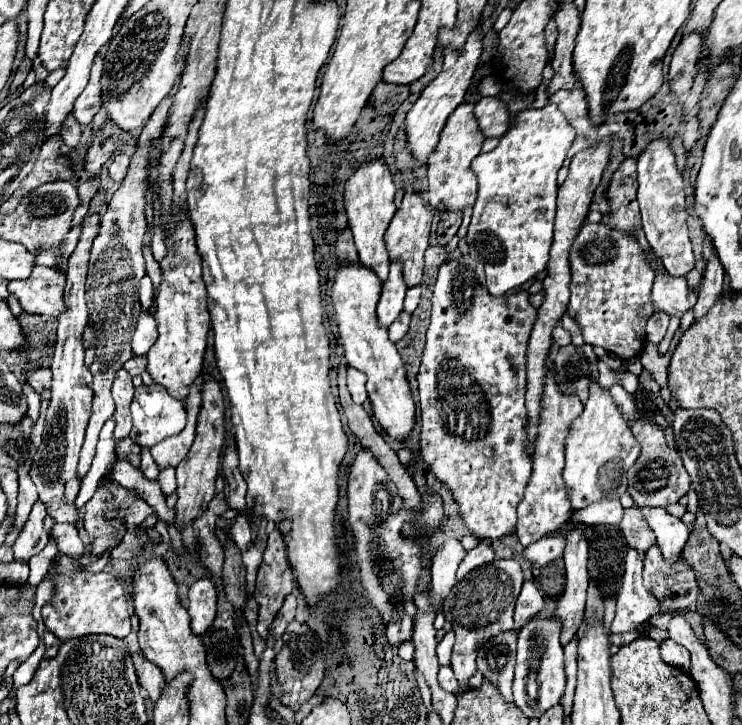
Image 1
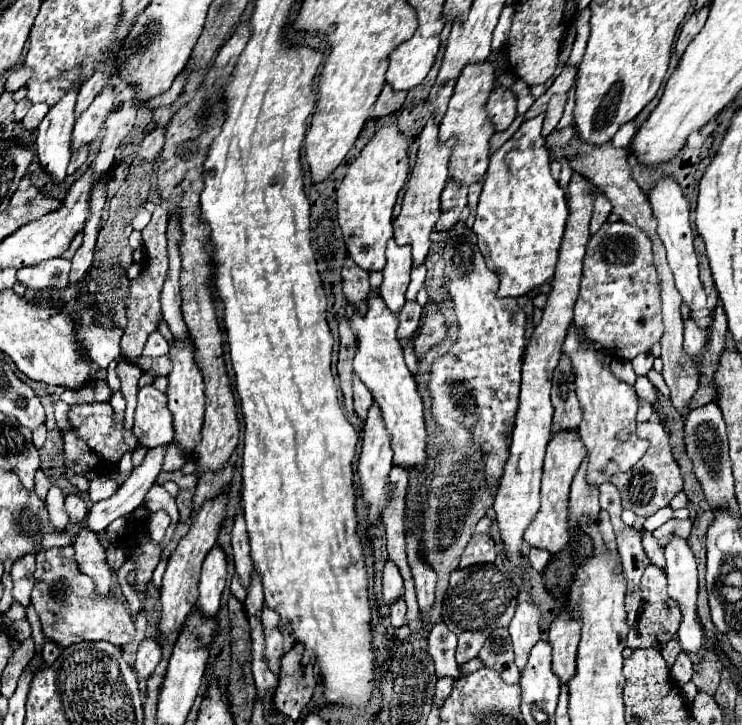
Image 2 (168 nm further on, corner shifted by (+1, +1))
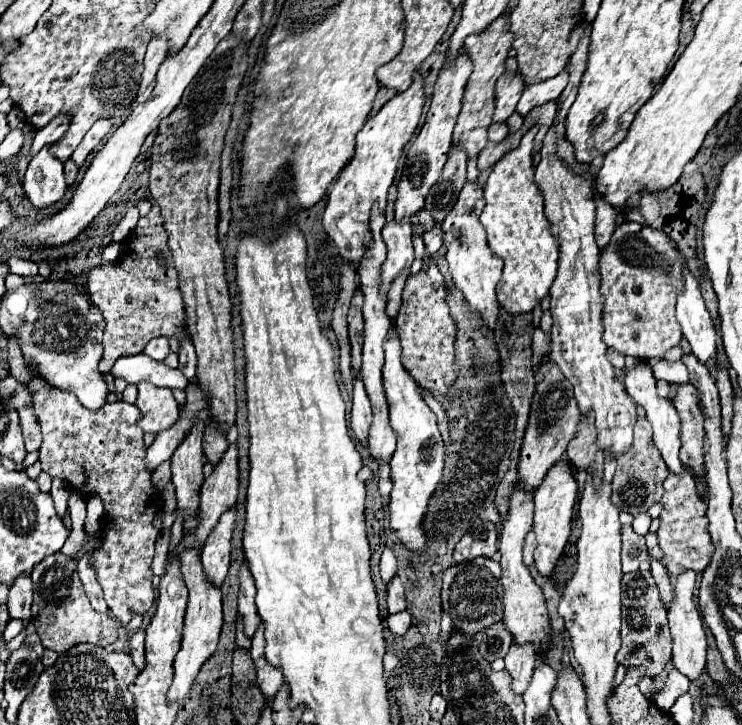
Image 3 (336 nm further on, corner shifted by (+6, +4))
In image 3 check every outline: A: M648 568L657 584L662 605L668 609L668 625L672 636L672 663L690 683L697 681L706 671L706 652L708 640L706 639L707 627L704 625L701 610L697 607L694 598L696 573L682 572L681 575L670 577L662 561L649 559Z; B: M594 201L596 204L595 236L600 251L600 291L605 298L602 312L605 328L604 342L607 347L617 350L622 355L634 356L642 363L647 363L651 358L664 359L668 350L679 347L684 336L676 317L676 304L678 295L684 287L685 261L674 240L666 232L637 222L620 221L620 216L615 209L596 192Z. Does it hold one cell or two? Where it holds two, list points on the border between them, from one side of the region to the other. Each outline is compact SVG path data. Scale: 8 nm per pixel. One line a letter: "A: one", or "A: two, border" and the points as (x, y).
A: two, border (672, 577), (674, 598), (668, 609)
B: two, border (620, 221), (614, 228), (608, 244), (600, 251)

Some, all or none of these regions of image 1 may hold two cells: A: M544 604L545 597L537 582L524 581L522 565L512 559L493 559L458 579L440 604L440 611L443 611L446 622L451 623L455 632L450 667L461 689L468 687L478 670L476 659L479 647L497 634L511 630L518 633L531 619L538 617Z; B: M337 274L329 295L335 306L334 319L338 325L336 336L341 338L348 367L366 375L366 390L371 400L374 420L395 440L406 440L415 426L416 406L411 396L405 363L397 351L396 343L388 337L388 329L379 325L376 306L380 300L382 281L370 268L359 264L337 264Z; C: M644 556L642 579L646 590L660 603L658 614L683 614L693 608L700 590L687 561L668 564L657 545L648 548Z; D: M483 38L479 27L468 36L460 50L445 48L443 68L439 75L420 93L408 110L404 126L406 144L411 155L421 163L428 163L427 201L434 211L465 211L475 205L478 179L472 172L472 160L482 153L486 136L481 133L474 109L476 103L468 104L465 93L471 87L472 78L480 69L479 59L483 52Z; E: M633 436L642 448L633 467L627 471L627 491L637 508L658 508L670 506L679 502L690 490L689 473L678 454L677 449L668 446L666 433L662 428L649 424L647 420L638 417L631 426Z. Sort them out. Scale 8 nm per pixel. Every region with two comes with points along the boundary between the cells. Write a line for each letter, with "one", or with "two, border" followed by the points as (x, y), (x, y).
A: two, border (524, 581), (516, 597), (513, 609), (514, 629)
B: one
C: one
D: two, border (465, 98), (446, 118), (438, 141), (427, 161)
E: one

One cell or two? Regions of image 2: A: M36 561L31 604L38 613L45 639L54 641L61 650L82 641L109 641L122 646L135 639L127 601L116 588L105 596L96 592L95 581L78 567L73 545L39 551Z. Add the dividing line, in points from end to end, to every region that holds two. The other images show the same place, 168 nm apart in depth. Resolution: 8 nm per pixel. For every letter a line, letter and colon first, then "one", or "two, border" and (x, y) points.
A: one

